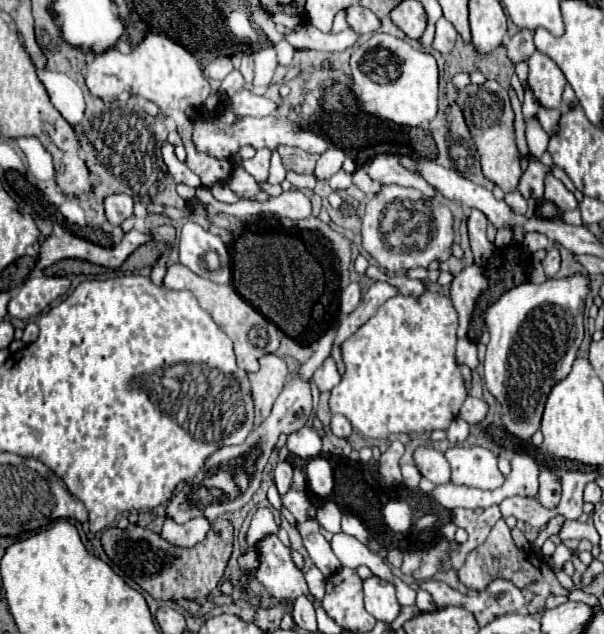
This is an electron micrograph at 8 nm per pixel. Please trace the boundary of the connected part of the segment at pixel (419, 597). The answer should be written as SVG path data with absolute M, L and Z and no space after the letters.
M414 585L413 588L416 591L416 606L421 612L431 612L437 608L428 592L421 590L418 585Z

